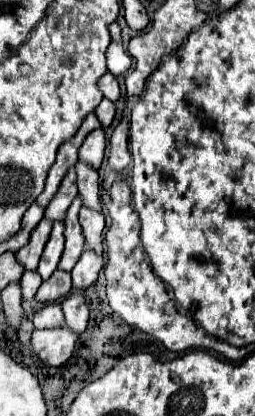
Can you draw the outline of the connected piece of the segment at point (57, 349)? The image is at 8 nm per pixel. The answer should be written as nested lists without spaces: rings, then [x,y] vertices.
[[[67,325],[57,329],[35,329],[31,337],[31,345],[43,363],[51,367],[59,367],[71,357],[77,337],[79,335],[71,331]]]

